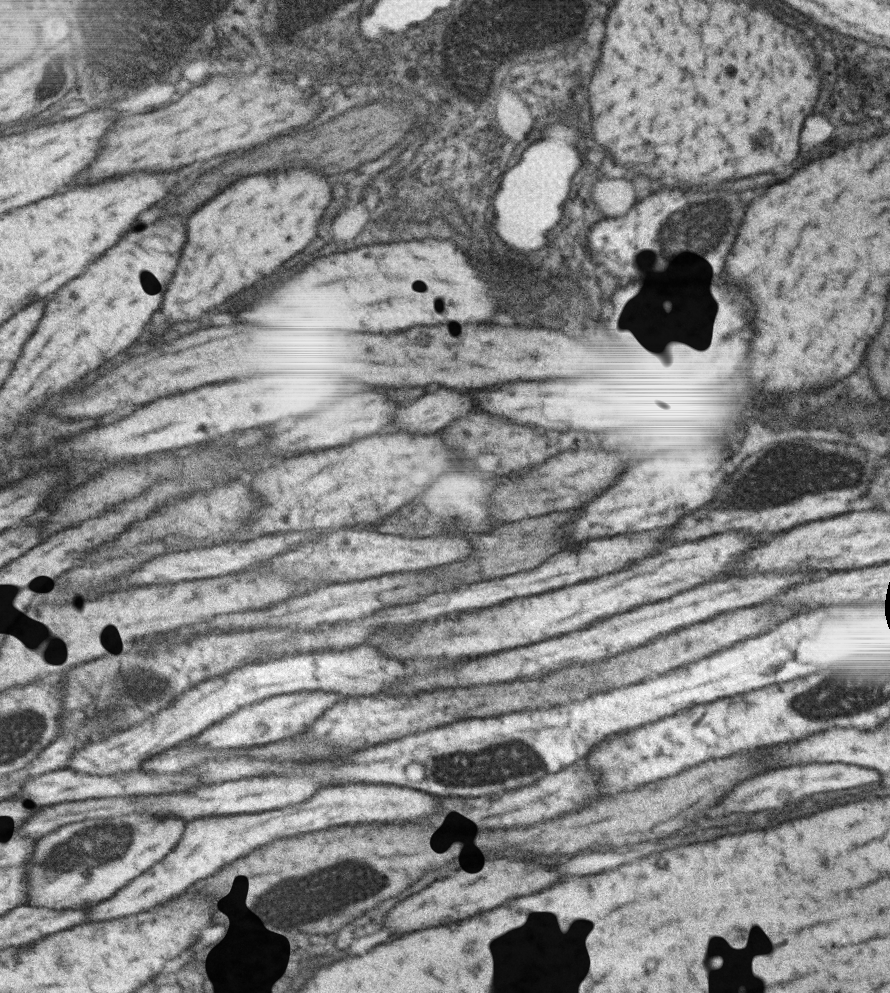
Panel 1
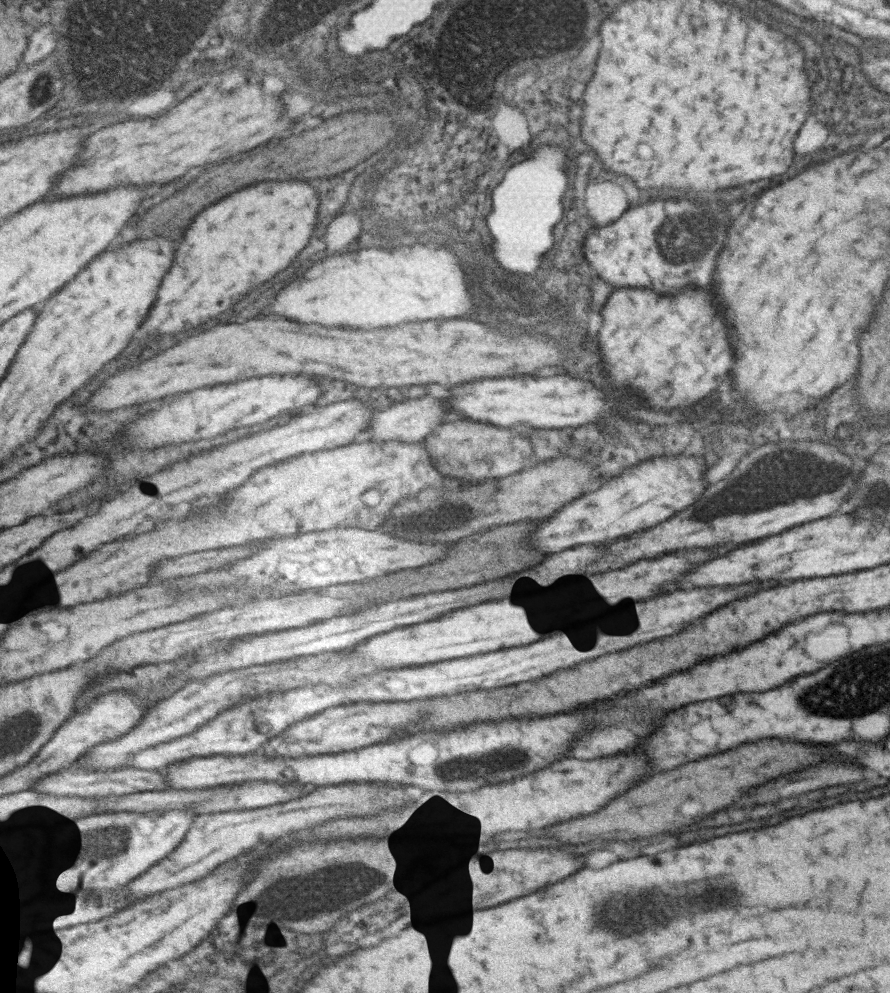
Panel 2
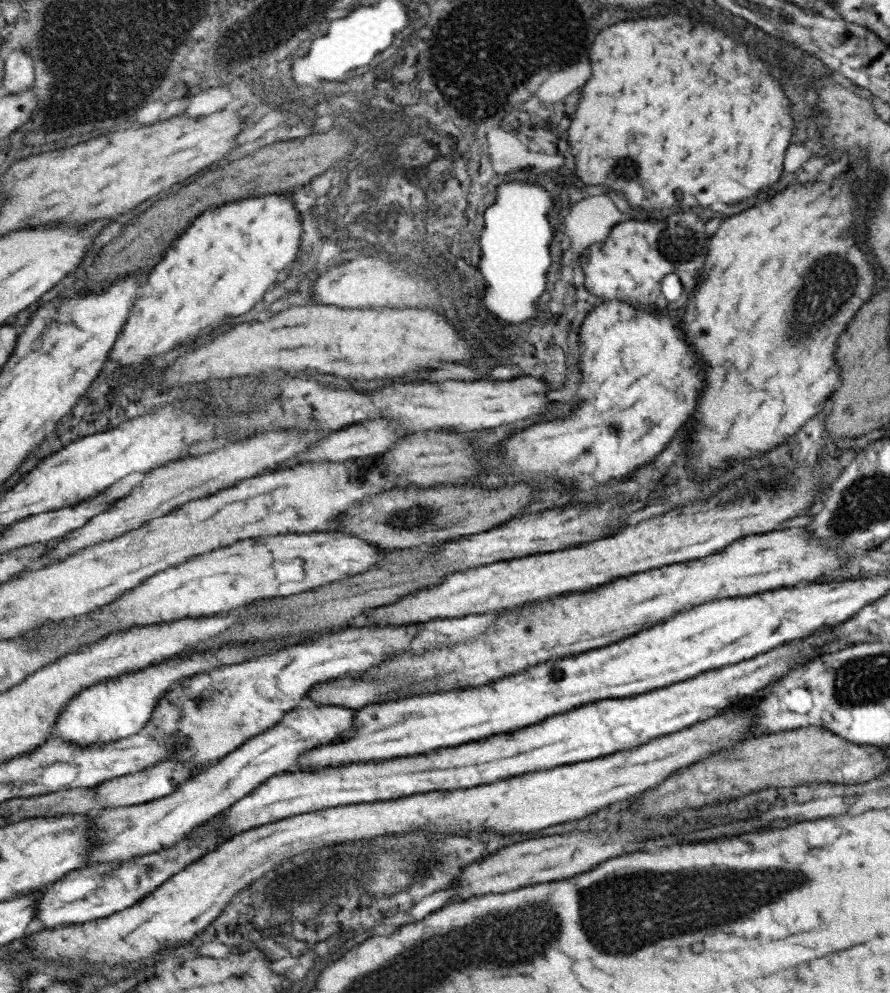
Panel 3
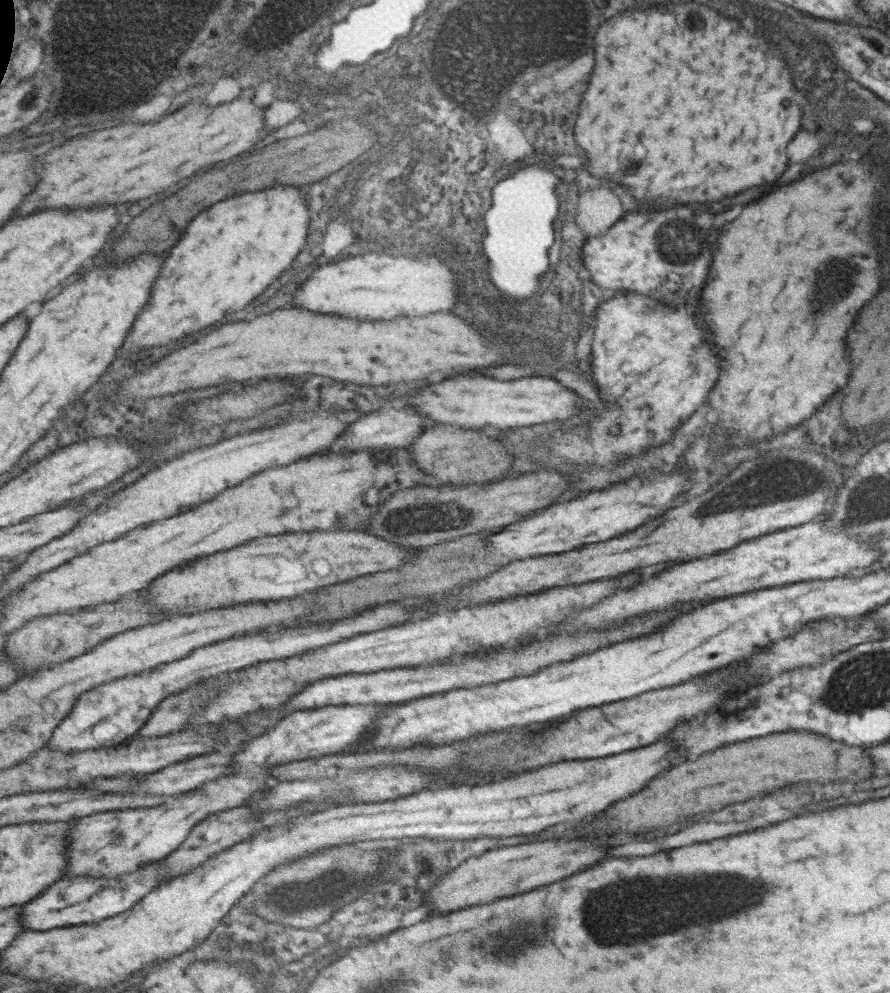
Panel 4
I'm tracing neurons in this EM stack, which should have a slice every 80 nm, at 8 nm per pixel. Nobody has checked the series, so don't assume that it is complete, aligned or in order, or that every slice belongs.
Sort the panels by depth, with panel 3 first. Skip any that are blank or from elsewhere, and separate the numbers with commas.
3, 4, 2, 1

